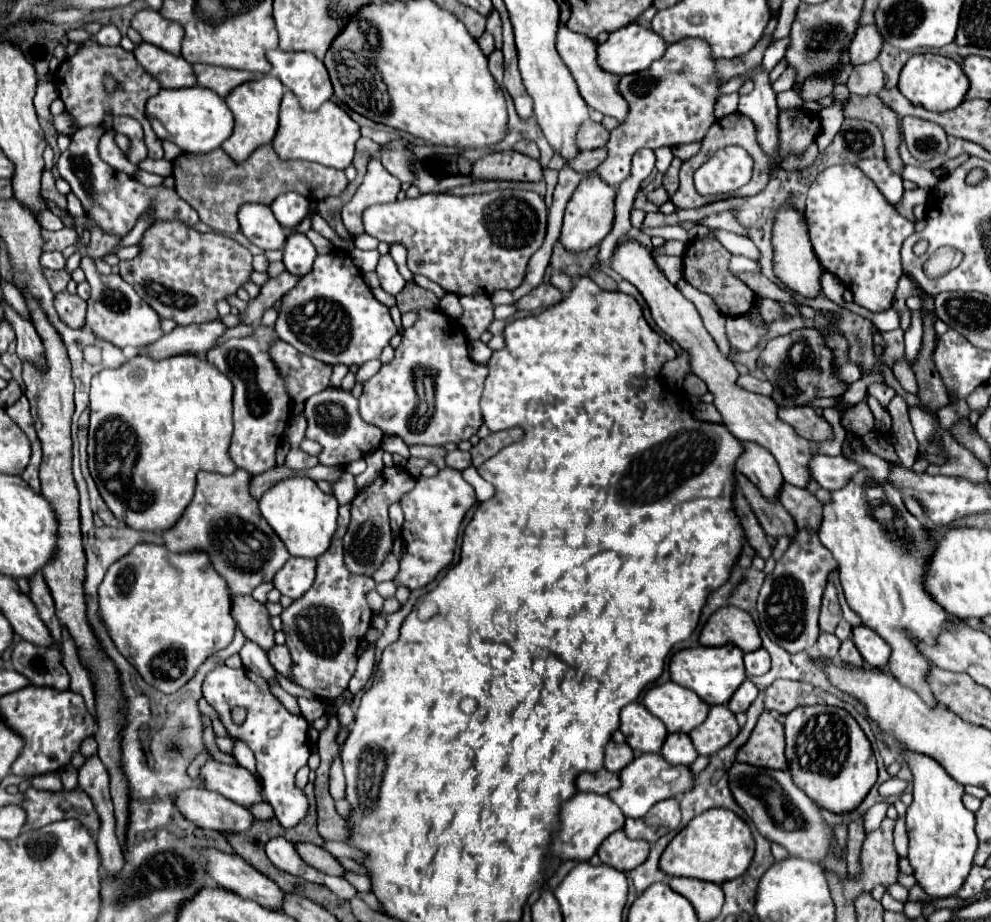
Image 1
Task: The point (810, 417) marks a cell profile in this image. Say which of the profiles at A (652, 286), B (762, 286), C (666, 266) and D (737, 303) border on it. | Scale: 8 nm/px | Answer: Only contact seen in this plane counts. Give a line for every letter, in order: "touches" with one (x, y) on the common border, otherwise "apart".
A: touches (793, 428)
B: apart
C: apart
D: apart

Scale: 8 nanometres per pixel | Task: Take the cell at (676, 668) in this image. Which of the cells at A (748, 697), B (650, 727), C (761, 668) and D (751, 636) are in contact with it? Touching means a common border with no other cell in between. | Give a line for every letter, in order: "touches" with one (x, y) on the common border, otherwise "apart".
A: touches (736, 689)
B: apart
C: touches (744, 665)
D: touches (723, 645)

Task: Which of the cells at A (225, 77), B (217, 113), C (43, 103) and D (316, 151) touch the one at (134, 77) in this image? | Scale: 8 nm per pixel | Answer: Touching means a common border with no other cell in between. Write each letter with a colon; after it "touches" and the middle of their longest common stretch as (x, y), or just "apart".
A: apart
B: touches (148, 119)
C: touches (56, 87)
D: apart

